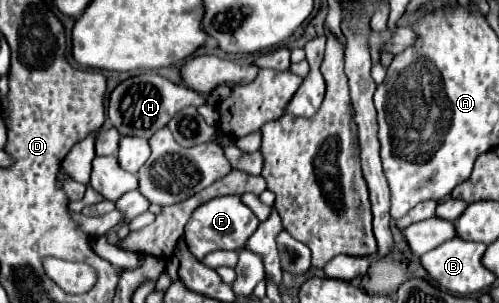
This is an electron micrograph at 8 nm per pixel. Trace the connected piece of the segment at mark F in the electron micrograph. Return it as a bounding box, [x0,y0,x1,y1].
[184,195,258,261]

